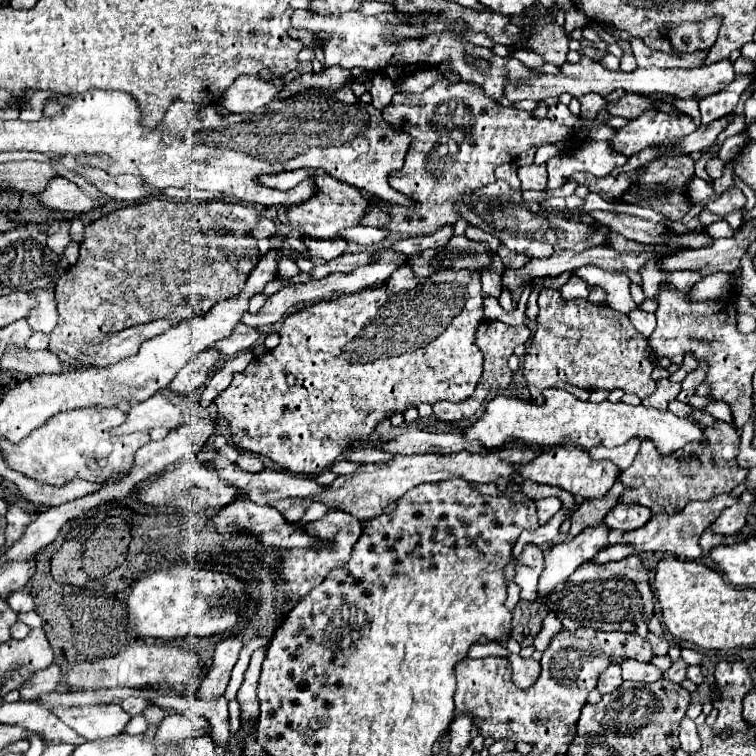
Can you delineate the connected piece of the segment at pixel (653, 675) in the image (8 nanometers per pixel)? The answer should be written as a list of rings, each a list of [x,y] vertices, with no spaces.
[[[626,659],[622,663],[622,677],[634,683],[654,683],[662,677],[662,671],[652,663],[640,663],[634,659]]]

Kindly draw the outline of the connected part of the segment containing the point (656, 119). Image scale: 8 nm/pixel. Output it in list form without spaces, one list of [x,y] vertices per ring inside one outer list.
[[[644,111],[640,117],[630,119],[628,125],[616,129],[610,145],[616,153],[632,157],[638,151],[656,143],[674,143],[676,139],[692,133],[694,129],[696,125],[690,115]]]

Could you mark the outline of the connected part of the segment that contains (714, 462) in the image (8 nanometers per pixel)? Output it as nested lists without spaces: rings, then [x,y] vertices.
[[[718,421],[714,427],[704,429],[704,433],[712,433],[712,439],[708,439],[706,445],[700,443],[688,443],[684,449],[676,451],[676,455],[664,457],[652,447],[652,443],[642,441],[642,447],[634,459],[634,463],[620,473],[620,481],[626,489],[620,495],[620,503],[638,503],[652,511],[652,515],[658,513],[674,513],[684,509],[690,501],[706,501],[720,493],[730,493],[734,487],[738,487],[744,481],[746,471],[738,467],[736,459],[728,461],[726,455],[726,435],[722,431],[722,421]]]

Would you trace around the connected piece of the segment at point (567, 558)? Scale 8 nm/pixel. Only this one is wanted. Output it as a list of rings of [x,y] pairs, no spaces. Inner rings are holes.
[[[598,523],[544,551],[544,571],[540,575],[538,593],[542,597],[550,595],[558,583],[568,579],[584,561],[590,561],[604,547],[608,547],[608,527]]]

